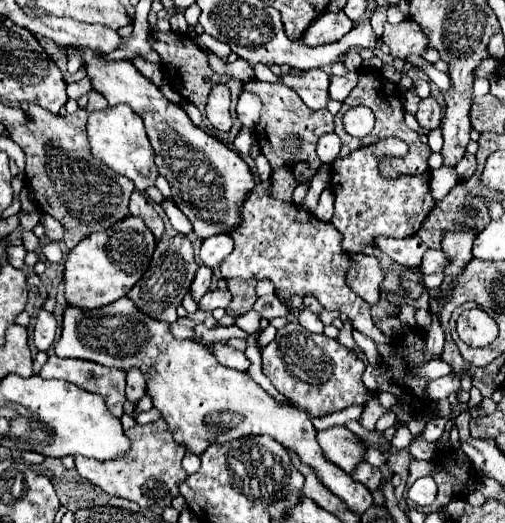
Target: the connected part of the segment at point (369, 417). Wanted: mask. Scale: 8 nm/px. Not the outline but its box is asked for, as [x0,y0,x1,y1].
[360,404,386,430]

